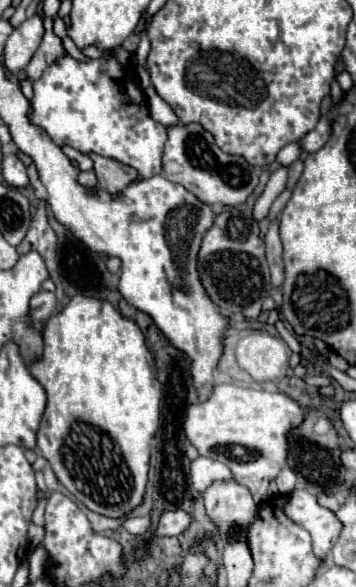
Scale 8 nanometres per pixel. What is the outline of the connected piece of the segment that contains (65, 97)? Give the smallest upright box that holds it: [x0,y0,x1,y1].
[31,51,165,179]

